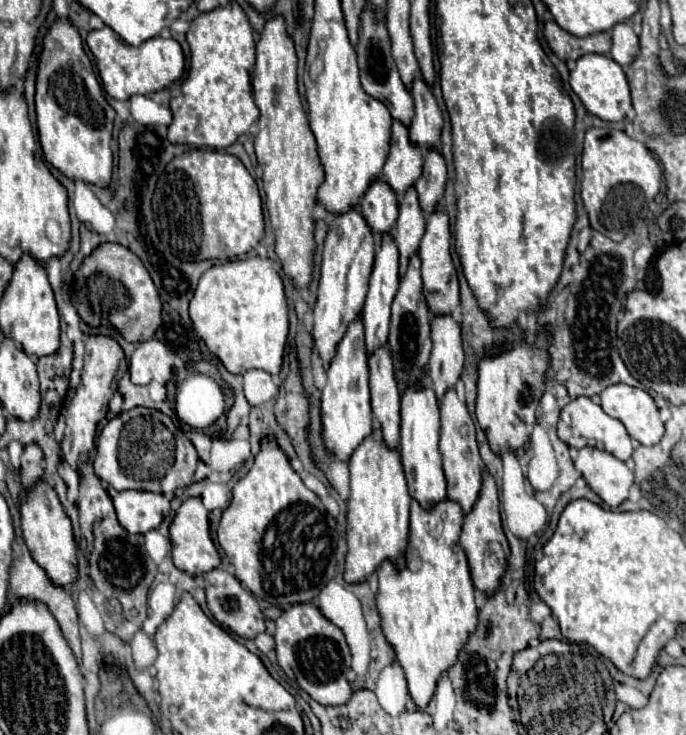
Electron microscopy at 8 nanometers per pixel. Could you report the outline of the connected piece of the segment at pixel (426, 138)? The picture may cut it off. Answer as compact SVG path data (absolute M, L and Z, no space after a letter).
M415 76L411 94L415 100L415 116L409 126L409 136L413 136L417 144L425 144L425 148L435 148L439 146L443 126L443 114L437 106L437 100L421 76Z

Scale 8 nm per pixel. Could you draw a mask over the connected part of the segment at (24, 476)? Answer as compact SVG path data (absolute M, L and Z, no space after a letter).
M31 442L25 446L23 456L21 456L21 484L23 488L33 486L41 476L43 476L43 468L41 468L41 460L43 460L43 452L39 448L39 444Z

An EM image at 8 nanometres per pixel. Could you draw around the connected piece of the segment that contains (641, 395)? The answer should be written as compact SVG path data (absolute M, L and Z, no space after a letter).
M613 384L613 386L609 386L601 392L601 408L611 418L621 420L623 426L627 428L629 436L633 440L641 442L643 446L653 446L663 436L663 422L659 420L659 410L657 410L653 398L641 388L633 388L633 386L627 386L627 384Z

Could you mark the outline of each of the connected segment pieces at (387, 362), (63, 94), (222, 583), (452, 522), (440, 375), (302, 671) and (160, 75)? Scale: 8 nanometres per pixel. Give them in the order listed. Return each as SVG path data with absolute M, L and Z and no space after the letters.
M387 346L377 348L369 354L369 388L373 416L381 424L383 438L391 448L399 448L399 402L401 394L397 388L393 358Z
M57 18L45 32L35 86L37 130L47 162L73 180L107 186L113 164L109 144L115 110L105 100L93 66L83 50L81 36L69 18Z
M215 568L213 572L207 572L205 574L205 594L207 594L207 606L213 614L213 618L219 624L227 626L237 636L253 640L257 634L265 632L265 616L263 616L255 596L249 590L245 590L233 574L223 572L221 568Z
M445 498L431 508L421 508L413 500L405 566L397 568L391 560L383 560L377 570L377 608L383 632L405 670L409 694L417 708L429 704L441 672L457 660L461 644L465 644L469 632L477 626L475 586L467 556L459 546L461 524L463 510L455 500Z
M435 314L431 318L433 350L429 358L429 378L437 398L453 388L463 370L461 324L451 314Z
M311 602L293 604L275 622L275 650L283 672L297 680L297 684L319 704L345 704L351 696L351 688L345 678L345 670L351 666L351 652L343 632L333 622L329 622Z
M109 26L93 30L87 36L87 46L95 56L97 70L105 92L115 100L129 100L133 94L153 94L163 90L167 84L179 80L185 68L185 56L181 46L173 38L155 36L145 40L141 46L131 46L121 40Z

